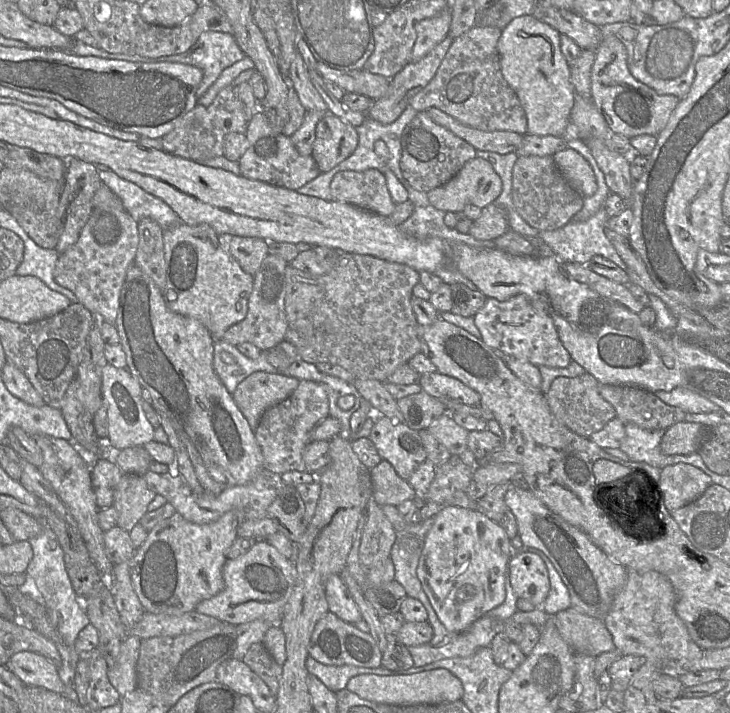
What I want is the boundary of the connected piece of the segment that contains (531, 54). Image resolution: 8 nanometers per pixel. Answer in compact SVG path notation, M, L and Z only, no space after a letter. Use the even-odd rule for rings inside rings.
M533 16L513 19L503 30L497 48L504 79L516 93L527 117L527 134L562 137L575 101L570 68L560 48L561 34Z

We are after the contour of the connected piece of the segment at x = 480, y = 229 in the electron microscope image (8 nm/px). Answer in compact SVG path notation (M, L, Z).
M490 203L481 209L481 214L473 221L469 234L477 240L495 240L503 235L508 229L507 211Z

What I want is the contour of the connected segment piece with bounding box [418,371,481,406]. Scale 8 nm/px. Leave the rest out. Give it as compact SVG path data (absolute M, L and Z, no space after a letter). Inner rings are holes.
M438 371L420 375L418 384L422 391L439 400L458 401L469 406L480 405L481 397L477 391L460 380Z

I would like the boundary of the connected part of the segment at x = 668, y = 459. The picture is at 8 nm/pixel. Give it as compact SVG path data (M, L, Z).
M626 423L626 434L620 450L627 454L628 460L646 462L662 469L668 465L686 463L703 470L706 466L698 452L688 455L665 455L661 452L660 441L666 430L647 430L633 423Z

